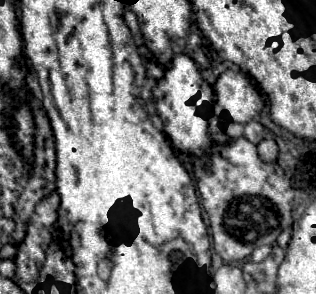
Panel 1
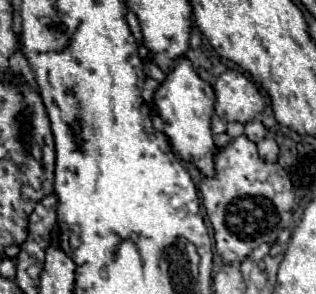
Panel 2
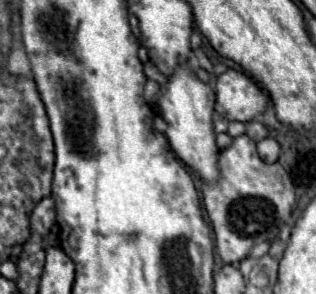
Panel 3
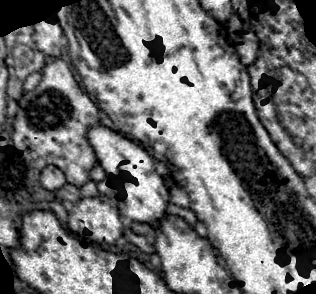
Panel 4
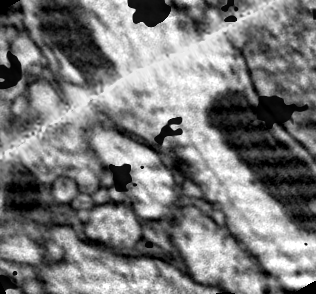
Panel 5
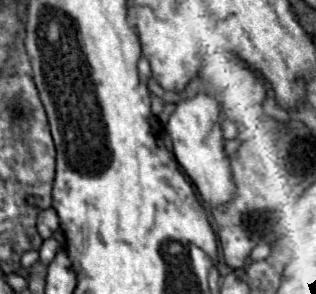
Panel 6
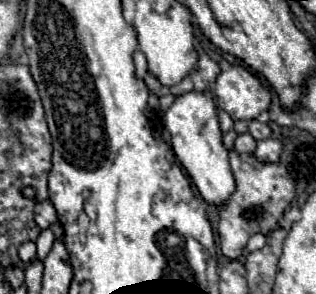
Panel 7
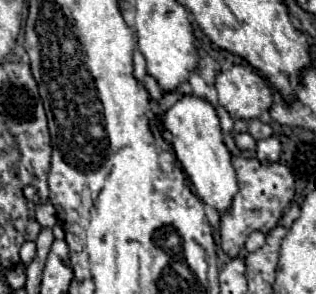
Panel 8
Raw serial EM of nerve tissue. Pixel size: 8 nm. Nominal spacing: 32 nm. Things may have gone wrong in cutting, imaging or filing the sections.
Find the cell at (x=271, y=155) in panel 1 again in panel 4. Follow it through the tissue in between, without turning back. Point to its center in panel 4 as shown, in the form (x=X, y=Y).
(x=52, y=179)

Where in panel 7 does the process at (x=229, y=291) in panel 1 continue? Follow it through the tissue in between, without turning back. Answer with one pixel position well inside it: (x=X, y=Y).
(x=233, y=277)

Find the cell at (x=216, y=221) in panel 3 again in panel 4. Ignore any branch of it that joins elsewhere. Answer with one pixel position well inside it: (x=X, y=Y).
(x=50, y=127)

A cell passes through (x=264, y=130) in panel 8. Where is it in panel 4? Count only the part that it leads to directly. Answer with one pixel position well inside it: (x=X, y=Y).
(x=67, y=192)

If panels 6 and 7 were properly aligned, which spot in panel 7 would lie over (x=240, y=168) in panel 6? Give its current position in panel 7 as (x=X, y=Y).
(x=236, y=160)

